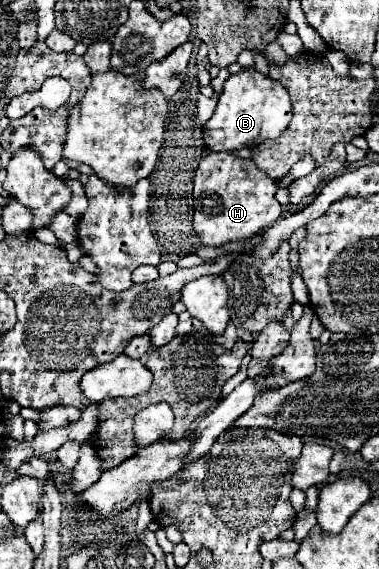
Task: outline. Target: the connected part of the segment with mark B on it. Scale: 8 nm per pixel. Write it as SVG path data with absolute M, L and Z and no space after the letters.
M243 69L225 81L213 117L203 127L203 147L207 151L239 151L267 139L277 139L291 121L291 99L287 89L255 69Z

